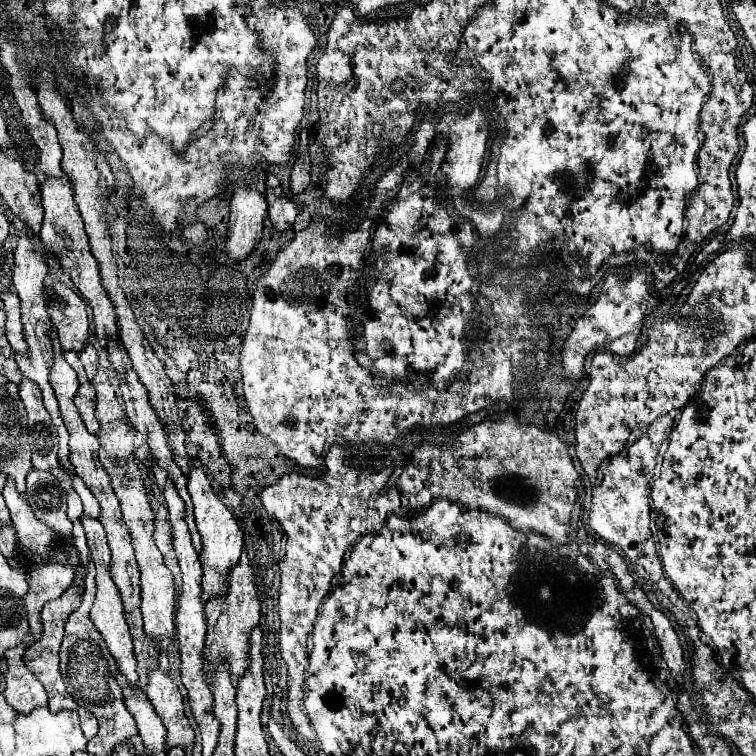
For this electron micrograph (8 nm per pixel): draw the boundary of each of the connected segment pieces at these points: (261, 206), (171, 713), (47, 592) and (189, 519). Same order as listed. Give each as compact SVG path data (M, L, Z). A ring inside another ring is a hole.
M242 182L242 188L234 192L230 202L228 236L224 242L224 252L232 262L246 260L254 252L262 236L266 210L264 196L256 190L246 190L246 182Z
M164 670L150 672L150 684L146 686L146 696L166 728L166 748L174 748L174 746L184 750L192 748L194 730L188 718L184 716L182 694L166 676Z
M68 542L62 546L64 552L66 552L66 558L68 558L68 564L60 564L60 562L50 562L50 564L44 564L44 568L32 568L28 570L26 574L26 580L28 580L28 592L24 596L24 604L26 604L26 610L30 614L30 632L34 634L34 642L38 638L42 638L42 622L40 622L40 610L42 606L60 596L74 580L74 574L76 574L76 566L80 564L78 560L78 552L76 548Z
M110 342L110 344L108 344L108 356L110 356L110 364L112 364L112 368L116 370L118 380L120 380L120 390L122 390L122 396L124 396L124 404L126 404L128 420L130 420L132 428L134 428L136 432L140 432L140 434L146 438L146 442L148 442L148 446L150 446L150 454L154 456L156 464L168 472L168 478L174 482L174 486L176 486L180 498L184 500L184 504L186 504L186 524L188 524L188 530L190 530L190 534L192 534L192 544L194 544L194 548L196 548L198 554L200 554L200 550L202 550L202 546L200 546L200 534L198 534L196 524L194 524L194 516L192 516L192 500L190 500L190 494L188 494L188 488L186 488L186 478L182 476L180 468L176 466L176 462L174 462L174 458L172 458L172 450L170 450L170 446L168 446L166 432L164 432L164 428L162 428L158 416L154 414L154 408L152 408L150 402L148 402L148 392L146 392L144 384L138 380L136 372L132 370L130 358L128 358L128 354L126 354L126 350L124 350L122 344L118 344L118 342Z

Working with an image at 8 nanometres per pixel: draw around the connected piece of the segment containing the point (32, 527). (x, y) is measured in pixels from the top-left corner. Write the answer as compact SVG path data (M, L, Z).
M12 478L6 480L2 496L4 496L6 506L10 510L10 520L12 520L12 526L16 530L18 544L32 550L42 560L46 560L48 550L50 550L50 546L54 544L54 538L56 538L54 532L34 516L34 512L26 504L26 500L16 492L16 486L14 486Z

